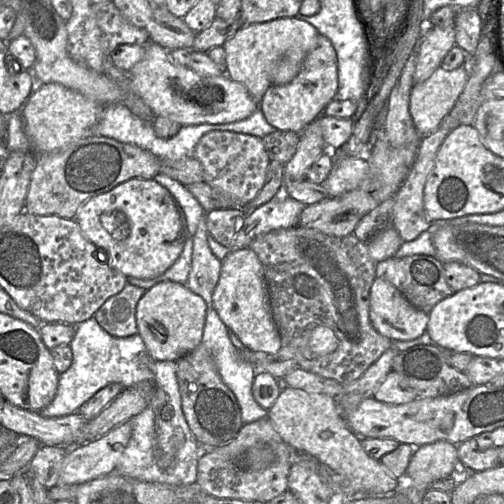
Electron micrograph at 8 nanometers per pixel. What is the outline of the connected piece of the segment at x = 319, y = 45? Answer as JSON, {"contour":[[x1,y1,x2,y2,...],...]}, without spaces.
{"contour":[[318,34,316,46,306,56,299,74,284,85,271,86,260,104,267,122,277,130,301,133,310,123,320,117,325,107,335,99,338,91,338,60,331,41]]}

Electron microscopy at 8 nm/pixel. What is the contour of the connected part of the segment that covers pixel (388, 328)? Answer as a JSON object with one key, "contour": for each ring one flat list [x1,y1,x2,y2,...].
{"contour":[[376,277,370,289,369,318,373,327,391,341,409,341,427,328,429,314,414,307,388,281]]}

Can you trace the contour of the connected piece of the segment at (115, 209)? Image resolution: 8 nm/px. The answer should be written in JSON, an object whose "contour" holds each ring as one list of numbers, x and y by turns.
{"contour":[[132,178,88,199,79,208,75,220,86,239,104,252,113,268,127,278,153,279,162,275,178,259,189,237,182,209,171,193,154,179]]}

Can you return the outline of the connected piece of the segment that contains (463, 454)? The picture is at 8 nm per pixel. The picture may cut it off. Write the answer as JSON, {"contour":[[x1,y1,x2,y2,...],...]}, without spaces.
{"contour":[[475,437,457,445,459,464,468,471,484,471,500,464,499,448,482,448]]}

